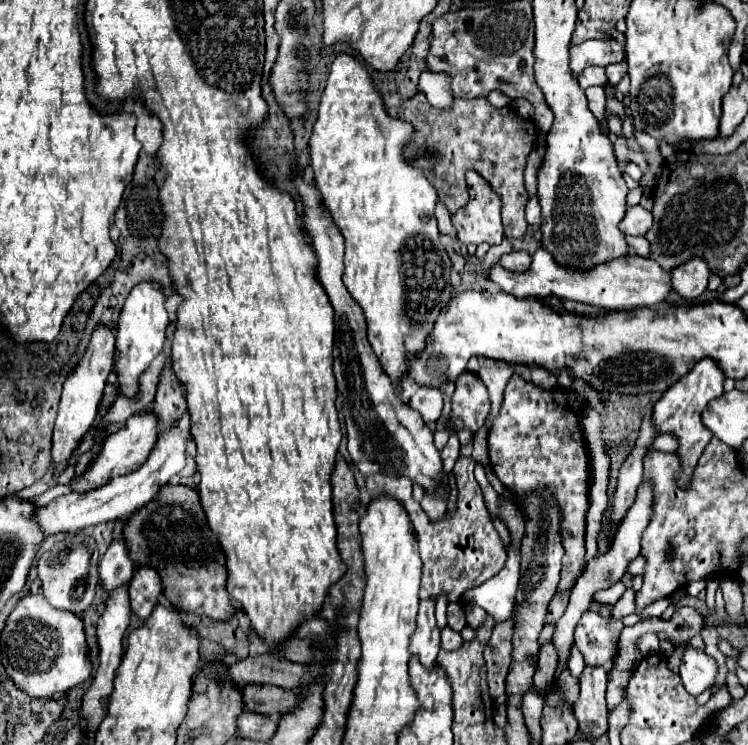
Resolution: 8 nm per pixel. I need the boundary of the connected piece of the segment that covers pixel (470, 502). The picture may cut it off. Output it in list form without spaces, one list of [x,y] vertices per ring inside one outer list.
[[[458,458],[456,466],[454,466],[454,474],[456,474],[456,482],[458,482],[456,512],[440,518],[436,524],[428,520],[426,512],[412,498],[412,482],[408,478],[404,478],[404,476],[392,478],[386,474],[374,474],[374,476],[366,478],[366,486],[372,494],[372,498],[378,494],[388,494],[388,496],[396,498],[398,502],[402,502],[410,514],[410,520],[414,524],[414,532],[418,538],[420,558],[424,562],[420,598],[430,598],[430,596],[436,598],[440,592],[446,592],[450,602],[458,602],[468,588],[480,586],[482,582],[490,580],[504,568],[506,550],[486,512],[480,486],[474,478],[474,464],[476,462],[472,458]]]

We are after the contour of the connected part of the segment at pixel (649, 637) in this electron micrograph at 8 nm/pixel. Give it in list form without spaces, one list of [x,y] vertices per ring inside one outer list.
[[[644,634],[642,638],[640,638],[640,642],[638,642],[638,648],[640,648],[640,652],[642,652],[642,656],[648,656],[648,654],[652,654],[652,652],[658,652],[660,648],[658,648],[658,636],[656,634]]]

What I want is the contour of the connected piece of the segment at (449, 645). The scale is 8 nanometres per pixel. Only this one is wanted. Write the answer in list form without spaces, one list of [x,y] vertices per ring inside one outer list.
[[[444,626],[444,629],[441,630],[441,648],[444,648],[444,650],[456,650],[460,644],[462,644],[460,632],[452,630],[450,626]]]

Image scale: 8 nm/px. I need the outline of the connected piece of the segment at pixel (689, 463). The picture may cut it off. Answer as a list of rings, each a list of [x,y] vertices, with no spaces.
[[[704,358],[692,368],[692,372],[688,372],[688,376],[684,376],[684,380],[680,380],[680,384],[668,388],[668,392],[664,392],[664,396],[654,404],[654,422],[660,428],[660,432],[674,432],[680,438],[680,448],[678,448],[678,454],[682,458],[682,474],[678,478],[680,486],[686,486],[690,482],[696,460],[712,440],[712,432],[708,432],[708,428],[704,428],[704,424],[700,422],[700,412],[712,398],[724,394],[722,384],[724,384],[724,372],[720,372],[716,360]]]

